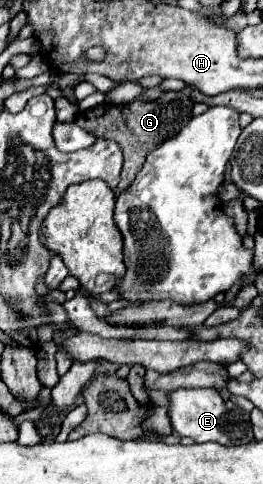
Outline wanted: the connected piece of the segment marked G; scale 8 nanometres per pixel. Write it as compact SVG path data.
M186 86L176 92L164 92L160 98L152 102L142 102L142 100L134 100L132 104L104 102L76 116L76 124L86 132L94 134L96 138L112 138L114 142L120 142L120 148L124 152L124 168L122 168L122 180L118 184L118 192L124 192L132 184L150 150L158 148L168 136L176 134L182 126L186 126L192 120L192 108L196 104L192 100L192 90L194 90L192 86Z

